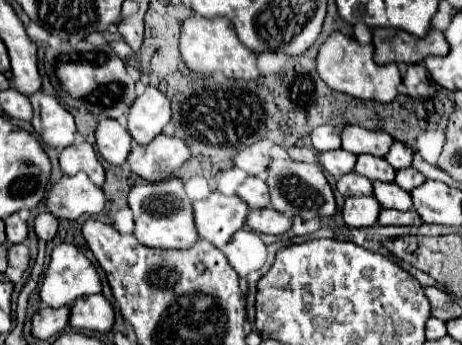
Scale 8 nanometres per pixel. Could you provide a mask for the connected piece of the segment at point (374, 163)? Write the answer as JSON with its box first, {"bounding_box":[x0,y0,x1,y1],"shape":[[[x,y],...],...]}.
{"bounding_box":[355,155,395,183],"shape":[[[357,155],[357,165],[355,171],[371,181],[387,181],[391,183],[395,179],[395,169],[385,163],[383,157],[375,155]]]}

